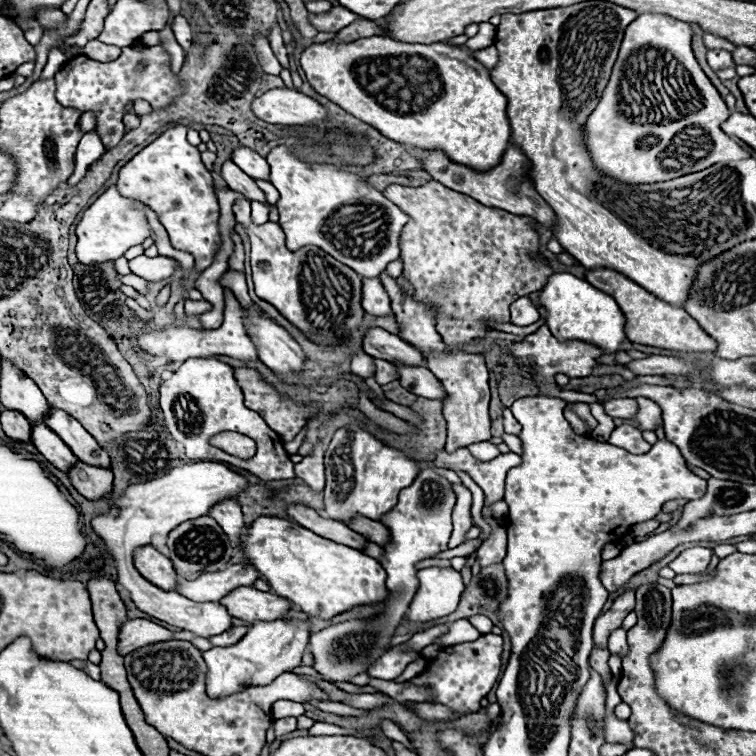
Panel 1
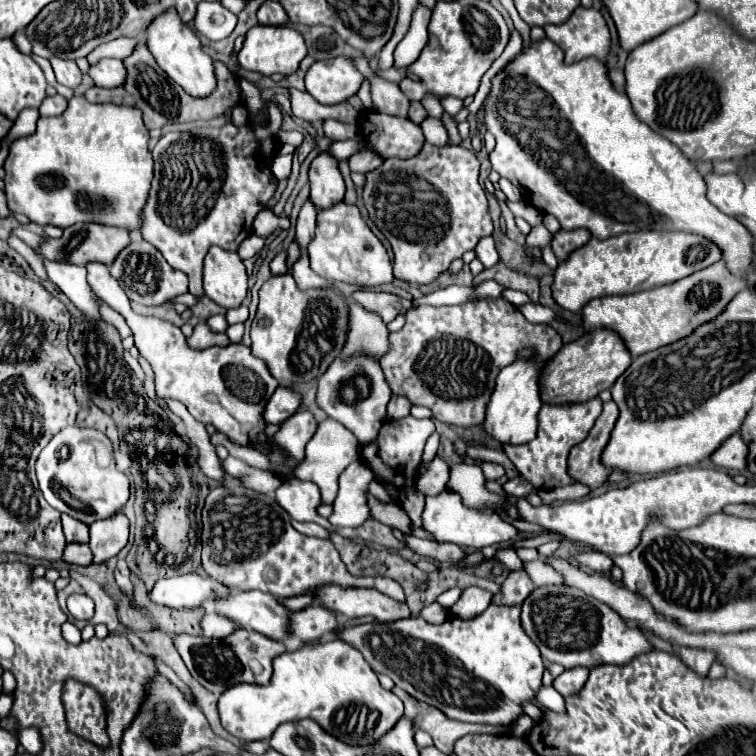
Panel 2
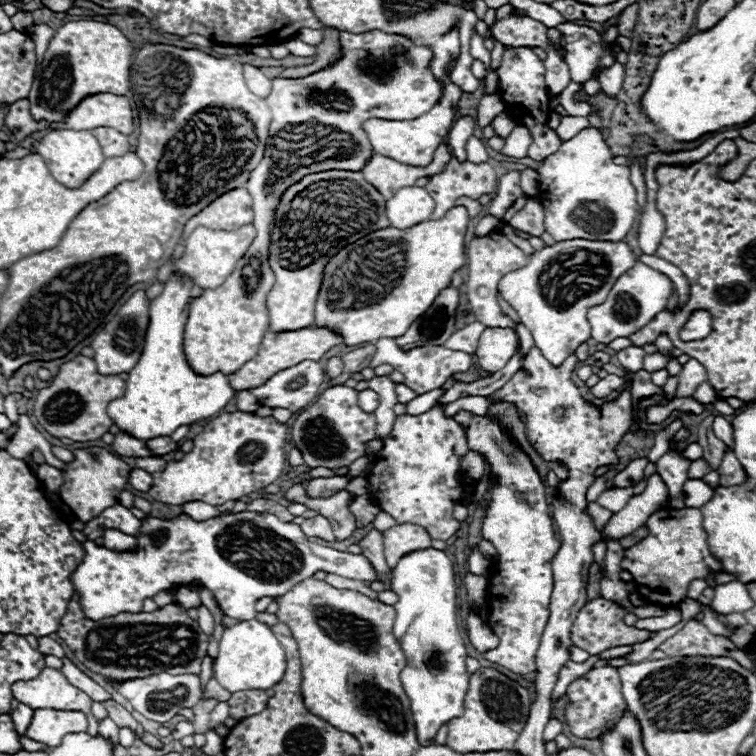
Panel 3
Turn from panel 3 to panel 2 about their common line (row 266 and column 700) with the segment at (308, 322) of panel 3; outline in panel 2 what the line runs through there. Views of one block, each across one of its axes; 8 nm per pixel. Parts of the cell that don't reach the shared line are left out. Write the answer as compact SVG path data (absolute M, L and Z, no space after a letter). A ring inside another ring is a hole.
M716 262L714 266L708 266L674 284L626 296L604 296L588 302L582 310L584 330L588 332L600 326L616 330L624 338L632 356L636 358L644 352L656 350L684 336L690 336L700 324L716 318L728 306L728 302L744 288L746 280L732 274L724 262Z

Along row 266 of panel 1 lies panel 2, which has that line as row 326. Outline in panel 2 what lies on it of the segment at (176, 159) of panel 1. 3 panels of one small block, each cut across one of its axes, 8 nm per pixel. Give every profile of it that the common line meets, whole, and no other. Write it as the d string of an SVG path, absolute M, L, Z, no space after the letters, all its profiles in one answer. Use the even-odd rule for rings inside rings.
M200 322L194 326L194 334L186 340L186 344L194 350L204 350L204 348L216 346L216 344L220 344L220 346L230 344L230 340L226 334L214 334L204 322Z

